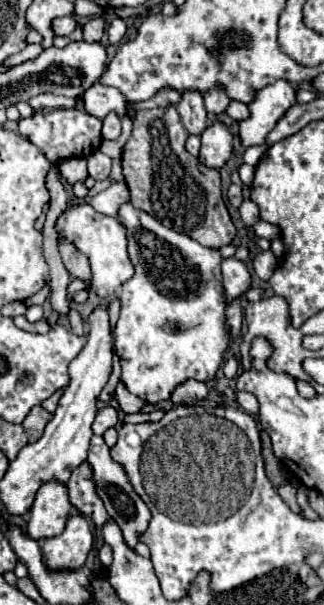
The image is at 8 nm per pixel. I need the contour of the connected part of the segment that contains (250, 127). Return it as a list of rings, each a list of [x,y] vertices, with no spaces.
[[[275,81],[255,95],[255,101],[249,105],[251,117],[239,121],[239,135],[243,147],[263,145],[267,133],[277,125],[277,121],[297,105],[295,89],[287,81]]]

